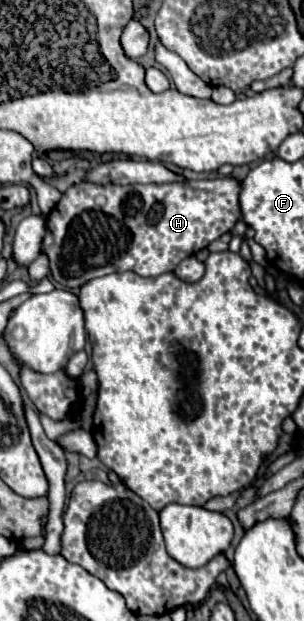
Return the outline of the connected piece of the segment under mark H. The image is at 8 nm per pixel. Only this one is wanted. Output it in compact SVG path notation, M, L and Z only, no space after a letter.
M235 178L215 180L185 180L169 184L131 184L131 186L97 186L75 184L71 186L47 218L47 236L43 252L49 256L51 274L57 284L67 290L81 288L87 280L111 272L133 270L139 276L159 276L173 272L179 260L207 248L221 234L229 232L239 220L239 188Z

